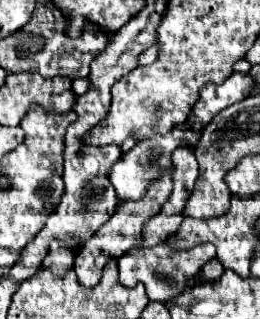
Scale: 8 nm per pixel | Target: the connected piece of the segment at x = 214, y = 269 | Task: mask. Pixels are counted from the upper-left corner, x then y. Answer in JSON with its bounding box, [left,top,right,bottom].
[200,258,224,280]

